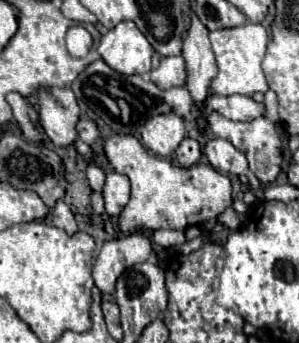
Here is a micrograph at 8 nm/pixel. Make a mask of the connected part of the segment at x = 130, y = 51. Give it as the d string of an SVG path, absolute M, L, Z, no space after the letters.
M124 20L110 28L98 44L102 60L120 74L146 74L152 64L152 44L136 28L132 20Z

